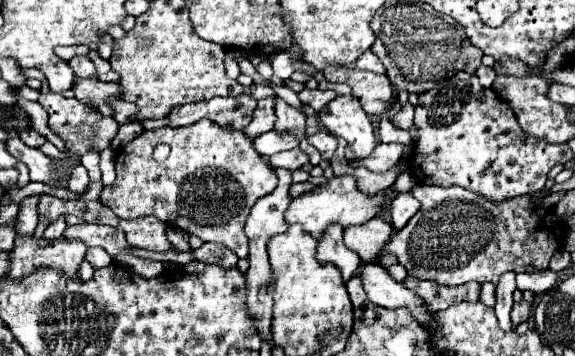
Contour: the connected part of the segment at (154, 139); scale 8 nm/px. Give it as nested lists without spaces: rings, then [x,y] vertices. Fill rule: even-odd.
[[[199,120],[183,128],[143,130],[143,134],[139,134],[135,140],[125,144],[125,148],[119,148],[115,152],[115,170],[117,170],[117,178],[111,186],[105,186],[101,190],[99,202],[109,206],[119,218],[133,220],[141,216],[157,216],[165,224],[169,222],[171,226],[181,228],[191,236],[199,236],[205,242],[225,244],[239,258],[247,258],[249,254],[243,224],[247,220],[251,206],[277,186],[275,172],[261,160],[251,140],[247,140],[243,132],[231,132],[219,128],[219,124],[211,120]],[[157,144],[171,146],[171,154],[163,162],[157,162],[153,158],[153,148]]]

